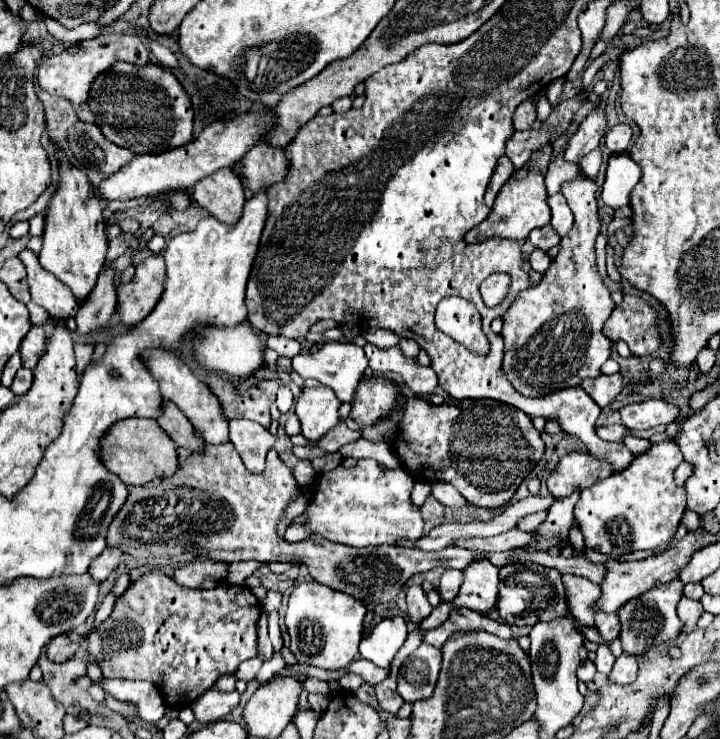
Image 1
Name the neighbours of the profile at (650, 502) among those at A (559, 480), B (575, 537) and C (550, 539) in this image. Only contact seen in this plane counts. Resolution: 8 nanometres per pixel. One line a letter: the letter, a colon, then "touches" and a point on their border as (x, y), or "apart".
A: touches (596, 481)
B: touches (581, 533)
C: touches (573, 508)

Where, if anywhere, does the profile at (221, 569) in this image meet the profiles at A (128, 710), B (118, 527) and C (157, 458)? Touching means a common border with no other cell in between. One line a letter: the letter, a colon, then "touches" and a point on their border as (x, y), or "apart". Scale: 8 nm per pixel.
A: apart
B: touches (217, 560)
C: apart

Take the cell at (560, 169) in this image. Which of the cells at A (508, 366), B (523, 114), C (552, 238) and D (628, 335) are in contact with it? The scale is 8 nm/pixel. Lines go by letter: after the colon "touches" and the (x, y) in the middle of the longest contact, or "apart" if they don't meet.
A: touches (569, 181)
B: apart
C: apart
D: apart

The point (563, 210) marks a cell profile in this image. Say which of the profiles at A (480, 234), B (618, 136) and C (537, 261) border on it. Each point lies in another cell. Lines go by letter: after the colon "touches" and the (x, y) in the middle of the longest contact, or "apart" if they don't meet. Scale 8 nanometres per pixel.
A: touches (548, 208)
B: apart
C: apart

